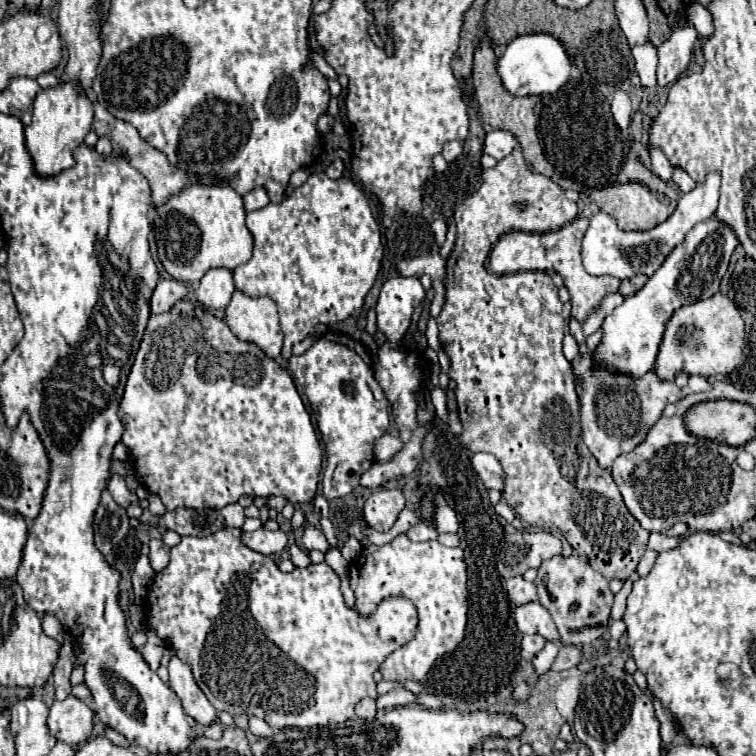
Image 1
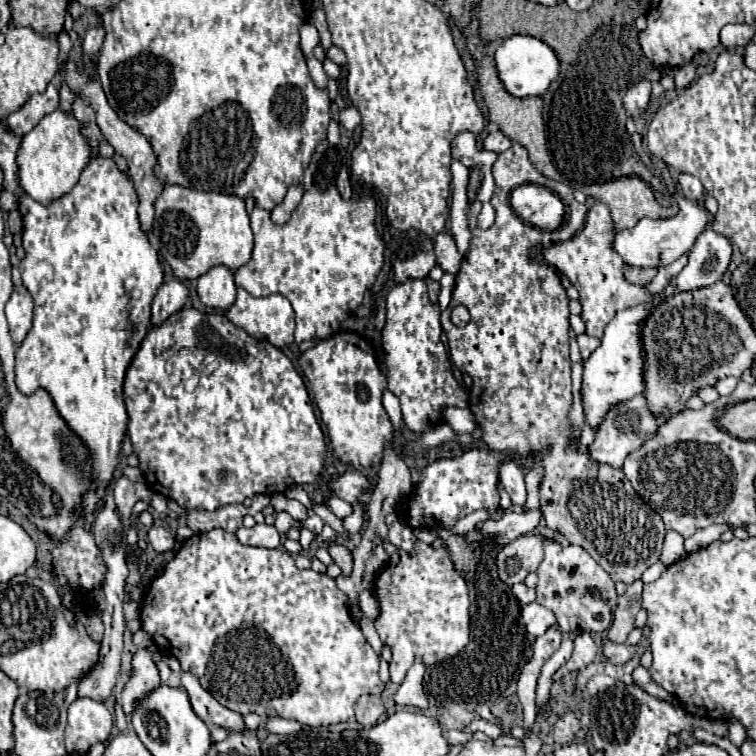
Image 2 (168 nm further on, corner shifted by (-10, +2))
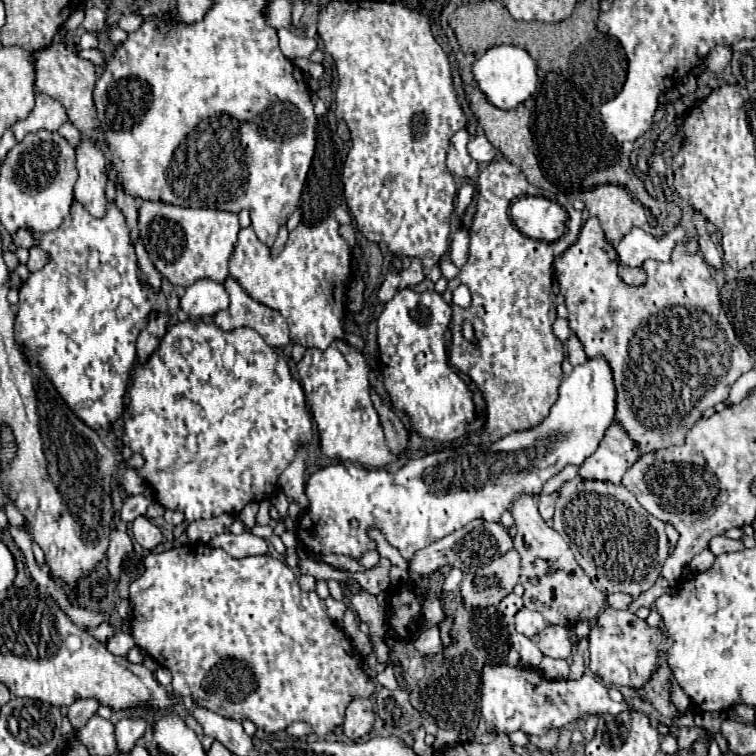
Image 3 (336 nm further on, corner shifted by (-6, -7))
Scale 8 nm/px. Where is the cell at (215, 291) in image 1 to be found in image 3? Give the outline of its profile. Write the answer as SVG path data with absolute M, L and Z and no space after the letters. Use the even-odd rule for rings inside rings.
M200 279L186 289L184 297L180 299L180 307L190 317L216 315L218 311L224 311L228 307L228 293L218 281Z

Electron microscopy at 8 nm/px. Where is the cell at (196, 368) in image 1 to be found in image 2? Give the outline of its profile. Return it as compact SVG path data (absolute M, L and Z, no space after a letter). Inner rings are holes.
M182 308L174 312L164 324L154 326L146 338L142 340L142 346L138 354L134 356L134 362L130 362L124 378L124 400L126 400L126 410L128 410L128 434L130 440L134 442L134 454L140 460L140 470L144 472L146 486L162 494L166 498L176 500L182 508L186 510L216 510L226 504L238 504L244 502L244 498L252 498L256 494L278 494L288 490L294 484L312 484L322 466L324 466L324 456L326 456L326 444L324 444L324 434L320 430L320 424L316 422L314 408L310 402L310 396L306 392L304 380L296 372L294 364L290 358L276 346L272 346L266 338L254 338L242 328L234 326L224 314L212 312L198 312L196 308Z

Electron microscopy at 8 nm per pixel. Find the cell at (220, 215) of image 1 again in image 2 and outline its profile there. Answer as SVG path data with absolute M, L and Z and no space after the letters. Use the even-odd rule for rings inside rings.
M164 186L158 202L154 202L154 210L156 218L152 236L158 240L160 256L170 264L174 276L180 280L196 280L214 266L238 270L252 256L254 236L250 218L246 214L244 200L238 196Z

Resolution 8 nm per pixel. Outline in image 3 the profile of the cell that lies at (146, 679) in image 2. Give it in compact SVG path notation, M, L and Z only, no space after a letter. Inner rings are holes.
M120 719L114 723L116 729L116 741L120 751L130 751L130 747L136 745L136 741L144 735L146 721L144 719Z

